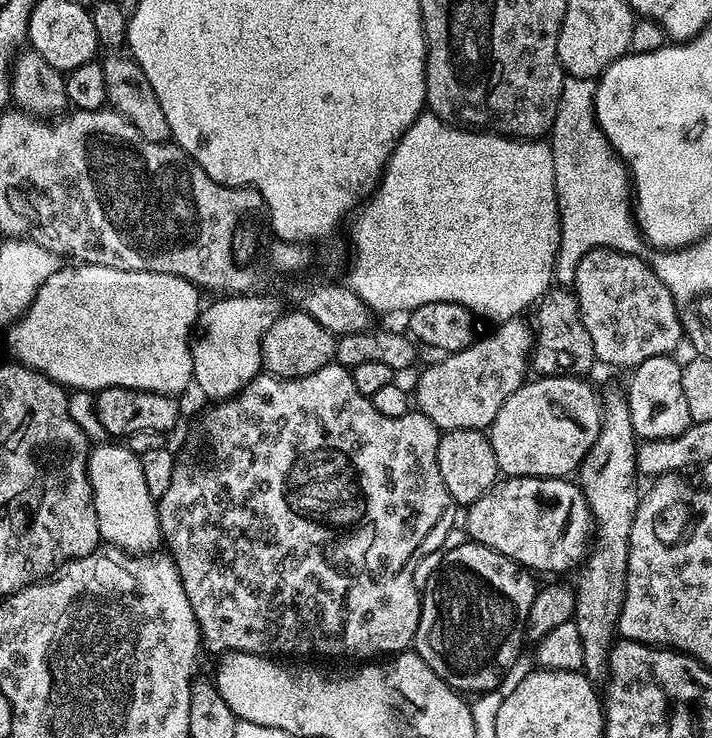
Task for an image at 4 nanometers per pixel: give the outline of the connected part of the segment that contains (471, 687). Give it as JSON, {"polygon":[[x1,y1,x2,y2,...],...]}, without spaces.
{"polygon":[[467,542,456,544,444,552,442,562,436,567,427,584,422,588,420,602,420,625,416,631,416,640,419,641,418,651,421,656,431,657,432,644,440,648,440,652,456,668,439,669,440,677,451,688,461,694,481,694,491,692,501,687,503,668,508,668,520,656,520,643,525,643,526,629,530,606,534,602,538,591,533,573,519,565,508,556,498,554,494,549,484,544]]}

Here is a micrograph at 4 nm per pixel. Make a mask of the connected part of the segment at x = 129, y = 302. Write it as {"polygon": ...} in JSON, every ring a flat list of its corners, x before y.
{"polygon":[[81,263,76,268,57,267,46,282,42,282,40,289,36,291,36,297,29,302,27,308,20,316,7,325,8,352,17,364,24,364,36,372,41,372,46,378,50,378,56,384,63,384,65,389,91,392,93,394,102,388,137,388,147,392,167,392,169,394,181,394,189,387,193,387,192,379,192,339,194,329,199,321,202,311,200,304,201,289,197,288,186,278,174,274,162,274,161,272,147,272,146,270,118,270,101,264]]}

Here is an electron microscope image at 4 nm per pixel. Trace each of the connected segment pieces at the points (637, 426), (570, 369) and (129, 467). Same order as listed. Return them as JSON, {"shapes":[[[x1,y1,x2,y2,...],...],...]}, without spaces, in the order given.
{"shapes":[[[672,356,646,358,637,368,631,369,626,387,630,422,637,437,645,440,665,440,674,438,688,429,692,423,690,410,686,406,686,394,682,390,682,364]],[[556,286,544,293,535,305,534,347,530,353,530,364,537,368,540,376,578,376,587,377,592,364,597,363,590,334,580,320,580,307,575,291,564,286]],[[108,442,112,444,100,444,91,449,88,453,88,477,90,478,90,486,92,487,92,497,94,498,94,510,98,514,98,530,100,531,101,541,117,544,120,548,126,548,130,554,152,554,157,551,156,547,161,547,162,533,160,531,160,514,158,511,157,501,150,494,150,490,146,490,146,477,142,475,142,466,140,465,140,457,135,452,131,452,123,443]]]}

